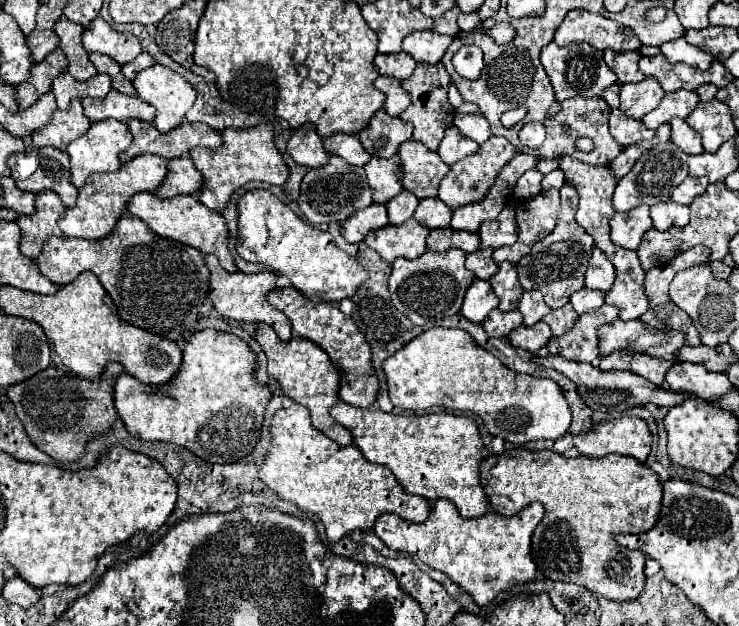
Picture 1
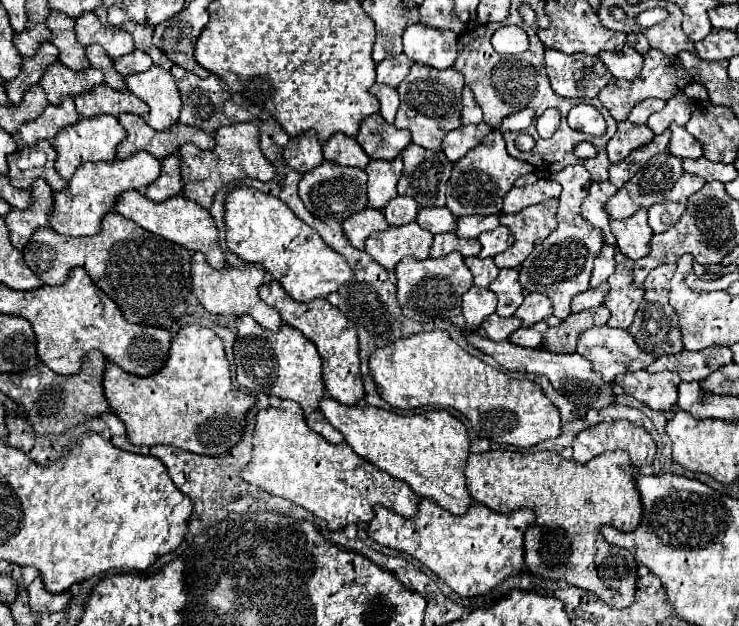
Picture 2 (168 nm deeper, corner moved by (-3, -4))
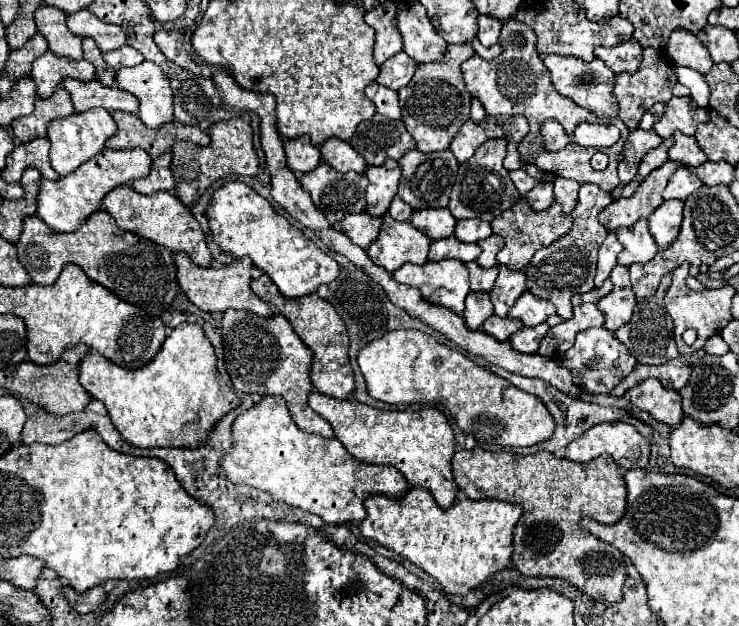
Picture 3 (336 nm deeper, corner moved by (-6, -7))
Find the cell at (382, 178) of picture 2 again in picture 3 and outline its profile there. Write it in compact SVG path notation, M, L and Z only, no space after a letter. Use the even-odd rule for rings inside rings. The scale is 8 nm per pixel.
M386 161L380 167L368 165L366 177L368 177L368 187L366 187L366 201L368 201L368 213L374 217L382 217L388 213L390 201L396 195L398 181L400 181L402 169L398 161Z

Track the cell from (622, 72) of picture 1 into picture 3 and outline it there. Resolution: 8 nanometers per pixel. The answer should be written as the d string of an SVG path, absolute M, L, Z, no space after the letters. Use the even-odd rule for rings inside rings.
M630 39L616 47L596 47L594 55L602 59L604 65L610 67L616 75L618 73L636 73L642 61L642 47L634 39Z

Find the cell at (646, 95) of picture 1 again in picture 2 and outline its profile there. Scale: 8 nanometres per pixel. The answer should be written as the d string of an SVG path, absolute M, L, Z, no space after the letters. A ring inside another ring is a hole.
M657 98L643 100L643 102L639 102L639 104L631 110L629 122L633 122L633 124L645 124L647 118L649 118L653 112L659 112L663 106L665 106L665 102L663 102L663 100L657 100Z

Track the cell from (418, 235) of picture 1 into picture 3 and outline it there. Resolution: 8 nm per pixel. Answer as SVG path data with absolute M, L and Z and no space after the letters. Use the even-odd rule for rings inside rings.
M384 221L380 235L368 247L370 259L384 267L388 273L394 273L404 263L424 265L428 261L428 249L432 239L418 231L412 223Z

